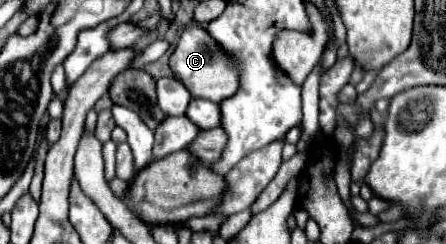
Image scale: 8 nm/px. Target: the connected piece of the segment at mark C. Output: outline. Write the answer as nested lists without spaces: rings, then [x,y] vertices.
[[[186,27],[180,35],[180,41],[170,55],[170,69],[174,77],[190,91],[192,97],[210,99],[214,103],[220,103],[226,97],[232,97],[238,89],[238,75],[232,67],[232,61],[218,49],[214,39],[202,29],[202,27]]]

